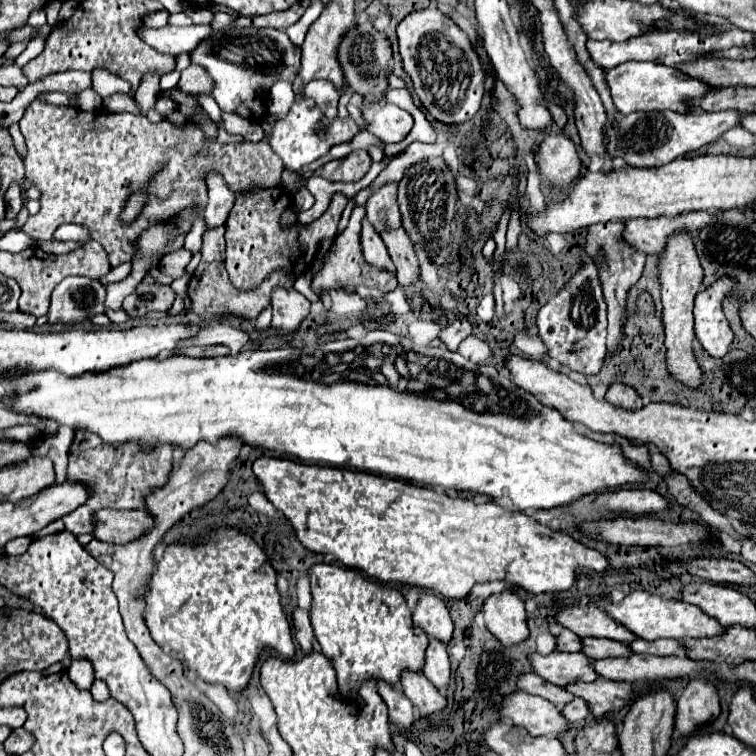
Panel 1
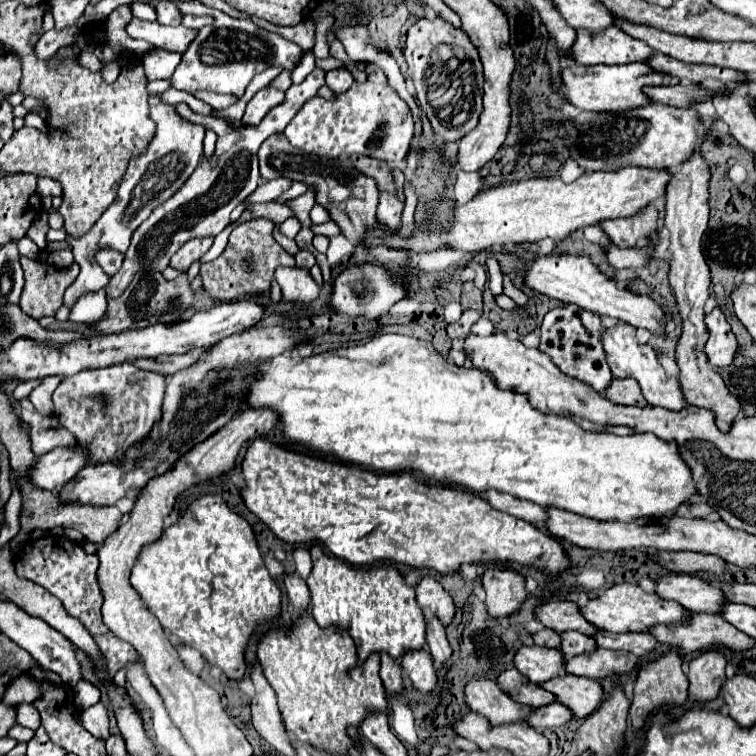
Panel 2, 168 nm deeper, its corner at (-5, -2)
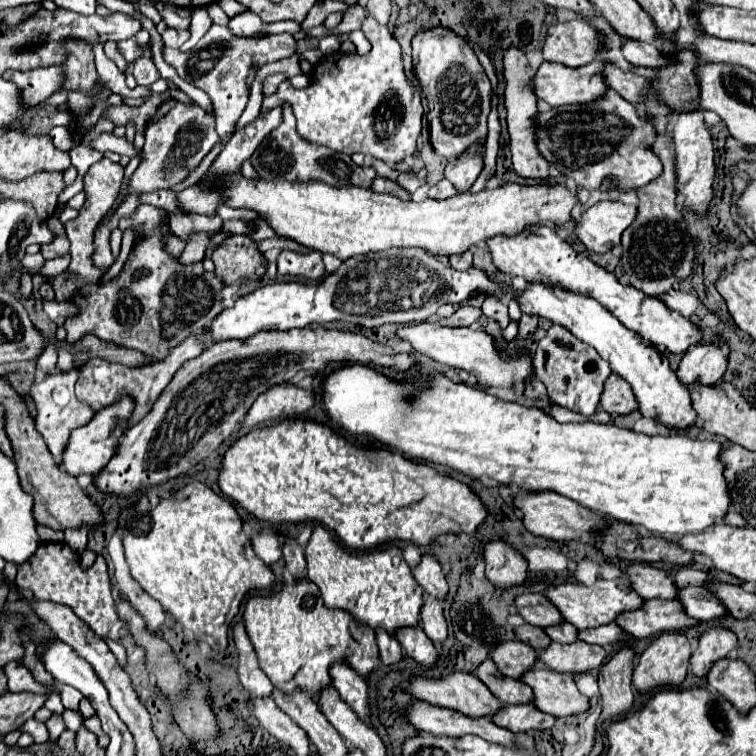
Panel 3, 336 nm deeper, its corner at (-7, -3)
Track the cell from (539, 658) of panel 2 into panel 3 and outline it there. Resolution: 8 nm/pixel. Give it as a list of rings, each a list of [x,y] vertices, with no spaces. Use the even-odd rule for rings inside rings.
[[[511,640],[497,644],[497,648],[491,652],[491,660],[501,674],[519,678],[537,664],[537,652],[519,640]]]

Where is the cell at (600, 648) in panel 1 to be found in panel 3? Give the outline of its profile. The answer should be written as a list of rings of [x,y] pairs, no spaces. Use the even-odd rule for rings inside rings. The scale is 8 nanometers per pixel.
[[[561,622],[561,624],[555,624],[555,626],[547,626],[543,630],[551,640],[555,640],[559,644],[571,644],[571,642],[577,640],[577,628],[573,628],[567,622]]]

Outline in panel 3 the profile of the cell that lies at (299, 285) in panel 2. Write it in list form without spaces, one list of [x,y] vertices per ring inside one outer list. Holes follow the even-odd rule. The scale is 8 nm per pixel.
[[[283,250],[277,258],[277,272],[279,276],[291,274],[291,276],[303,276],[309,280],[317,280],[325,274],[325,264],[319,252],[301,254],[293,250]]]

